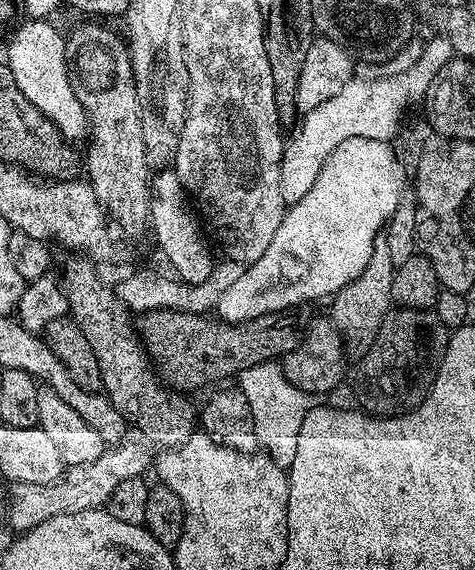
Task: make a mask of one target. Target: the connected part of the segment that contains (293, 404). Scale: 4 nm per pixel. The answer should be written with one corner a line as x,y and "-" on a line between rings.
277,363
257,364
254,368
246,368
236,380
237,387
251,408
252,422
258,435
259,445
265,455
274,460
283,470
289,469
292,454
296,454
296,438
300,434
300,426
304,418
315,407
313,395
288,382
284,378
281,367

